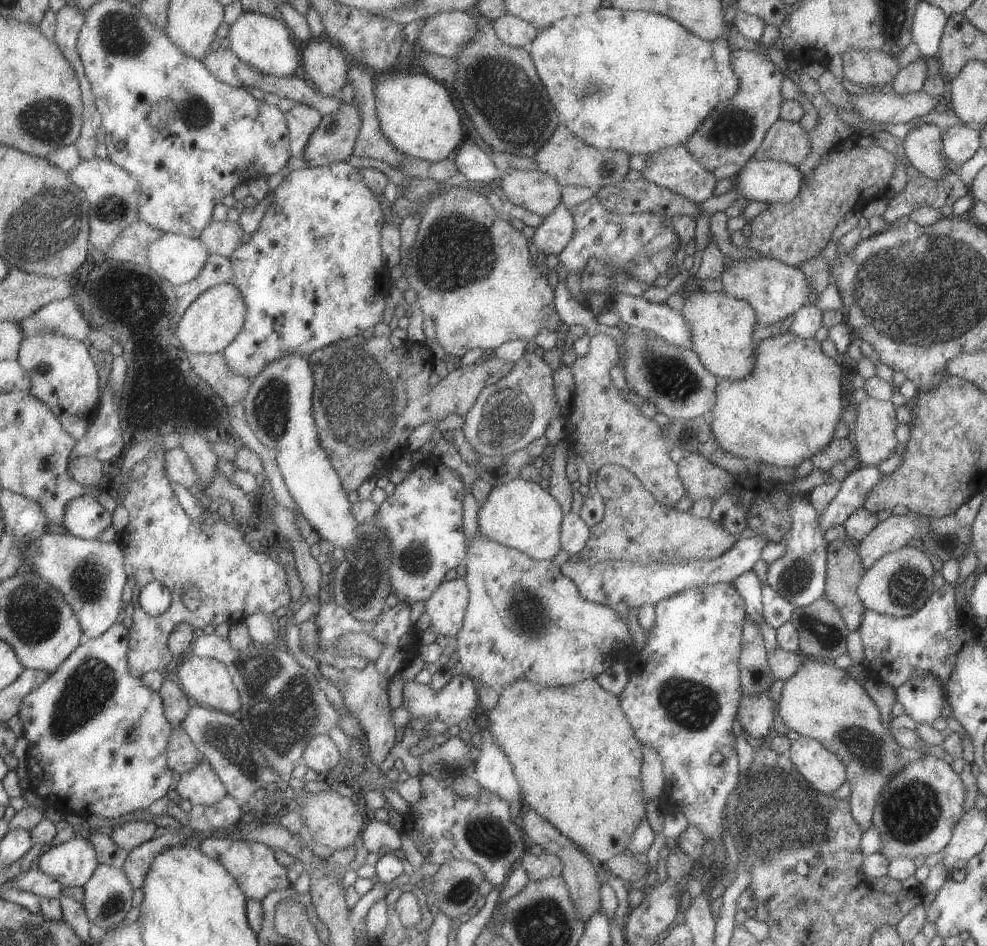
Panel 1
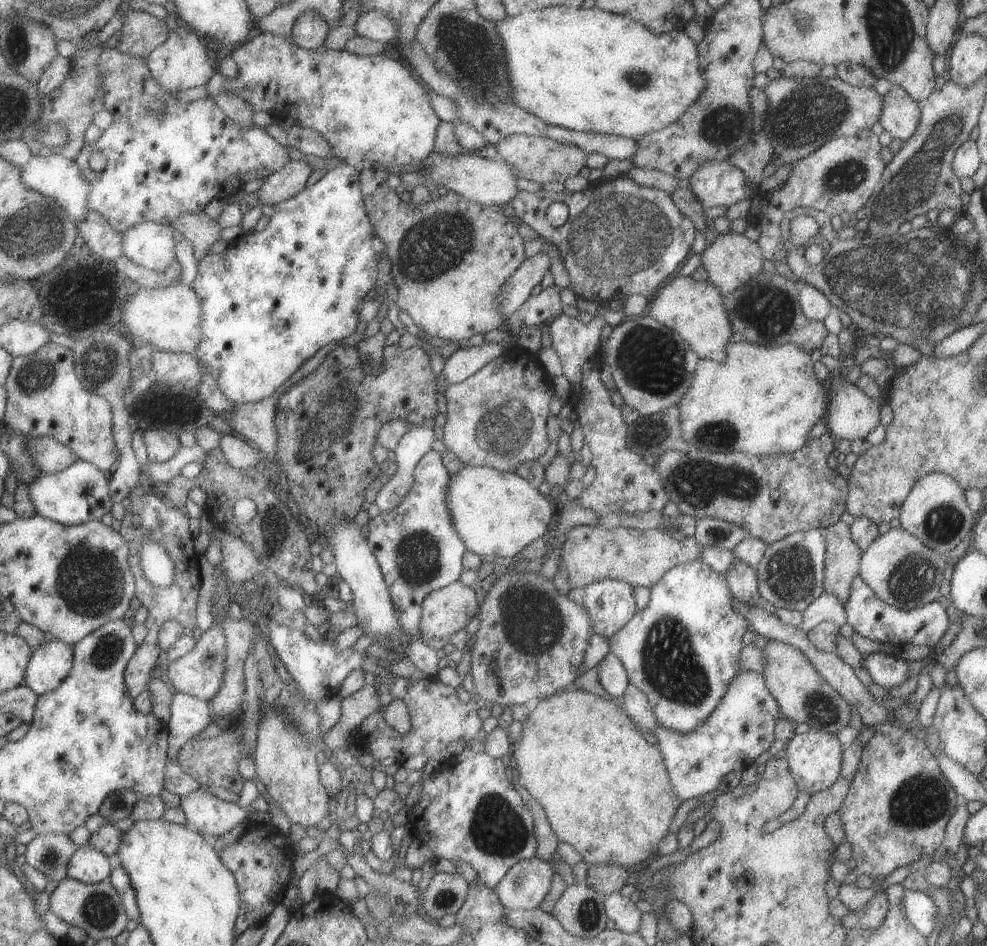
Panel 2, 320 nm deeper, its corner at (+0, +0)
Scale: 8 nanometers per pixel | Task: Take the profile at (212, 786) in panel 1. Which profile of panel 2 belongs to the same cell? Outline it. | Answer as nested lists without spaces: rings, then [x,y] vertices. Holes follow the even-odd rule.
[[[199,788],[187,796],[180,797],[179,807],[185,820],[196,831],[210,839],[227,834],[241,822],[248,822],[244,804],[235,804],[210,794],[206,788]]]

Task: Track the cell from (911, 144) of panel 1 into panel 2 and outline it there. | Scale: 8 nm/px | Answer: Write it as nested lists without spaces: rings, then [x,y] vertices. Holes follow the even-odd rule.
[[[897,86],[891,87],[881,100],[883,104],[878,122],[891,138],[897,138],[904,143],[913,135],[919,124],[920,104],[915,102],[903,88]]]

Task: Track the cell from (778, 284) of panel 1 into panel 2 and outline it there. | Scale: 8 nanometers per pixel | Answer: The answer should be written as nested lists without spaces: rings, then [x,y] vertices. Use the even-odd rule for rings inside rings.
[[[731,231],[727,234],[719,234],[713,243],[708,244],[698,255],[703,269],[707,271],[708,282],[719,290],[721,297],[729,296],[731,292],[737,290],[737,286],[741,286],[741,284],[749,282],[749,278],[761,274],[763,260],[761,248],[758,248],[756,242],[747,240],[744,234],[735,234]]]

